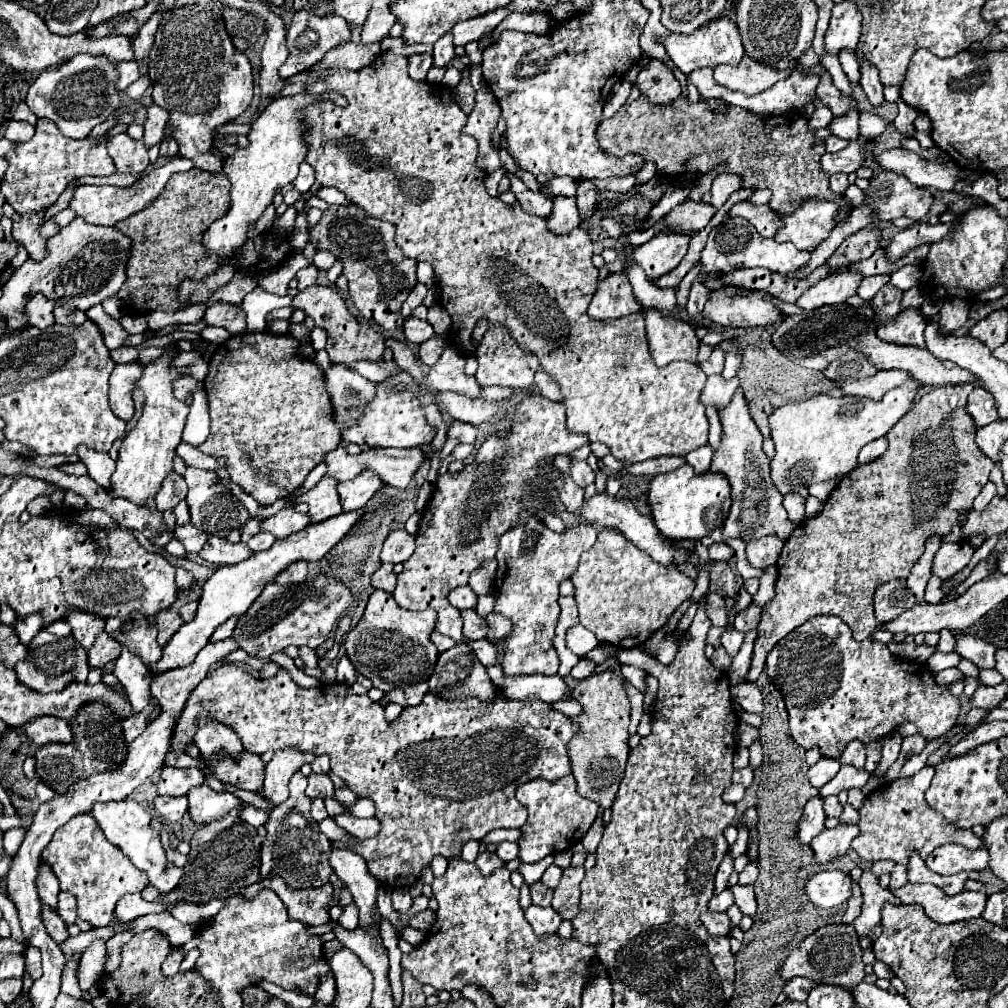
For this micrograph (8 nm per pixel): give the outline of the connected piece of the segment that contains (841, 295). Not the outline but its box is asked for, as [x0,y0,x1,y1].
[796,270,864,310]

